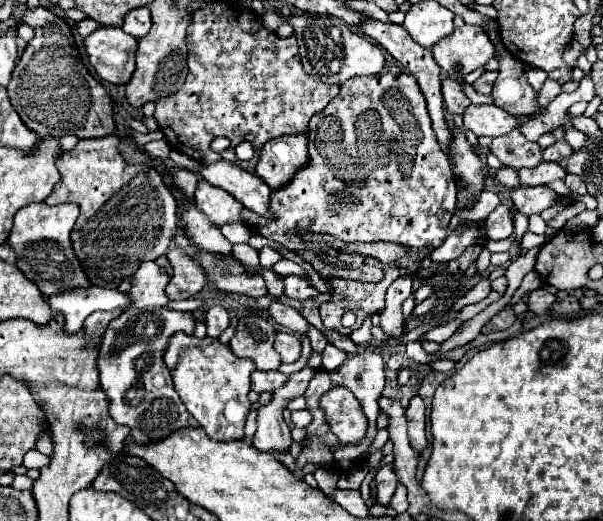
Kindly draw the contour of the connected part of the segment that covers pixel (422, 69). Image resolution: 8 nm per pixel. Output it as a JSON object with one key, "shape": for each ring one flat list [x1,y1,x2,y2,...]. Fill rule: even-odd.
{"shape":[[364,19,360,29,372,37,378,45,382,45,396,61,400,61,408,73,412,73,416,77,416,81,420,83,420,89,428,101,428,113,432,117,432,127,436,131,436,137,438,137,438,143,440,147,448,153,448,145,450,145,450,127,448,127,448,121,446,121,446,109,444,109,444,101,442,101,442,89,440,89,440,67,438,63,434,61,430,49,424,49,422,45,418,45,408,33,404,27,398,27,394,23,380,23,376,19]]}

